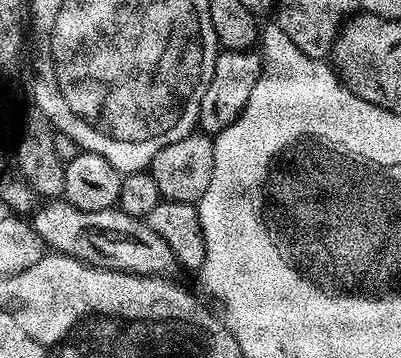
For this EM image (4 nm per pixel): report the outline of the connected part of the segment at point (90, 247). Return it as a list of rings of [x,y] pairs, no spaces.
[[[48,201],[35,212],[34,226],[42,241],[53,252],[62,255],[73,255],[92,267],[104,267],[108,271],[129,271],[135,275],[164,275],[174,260],[170,247],[150,229],[143,219],[135,219],[118,209],[110,211],[80,211],[66,201]]]

